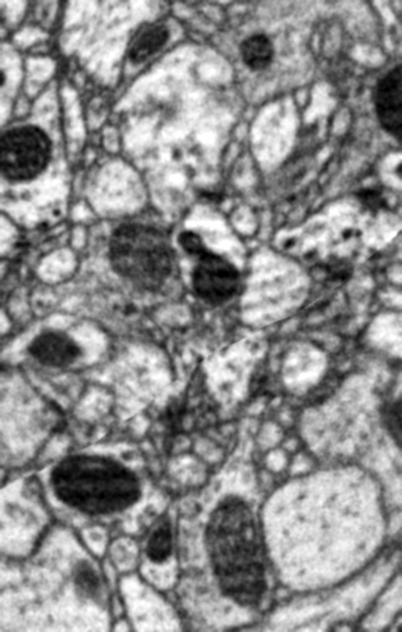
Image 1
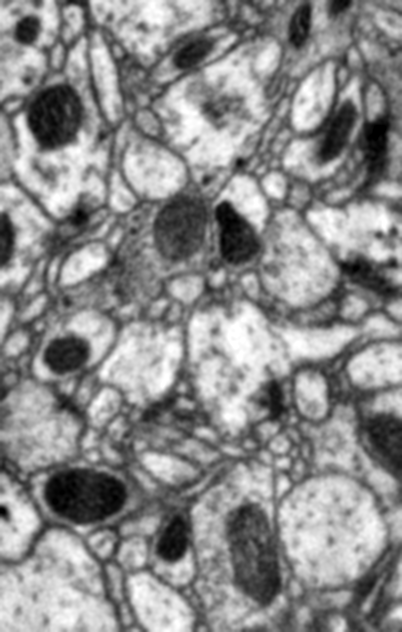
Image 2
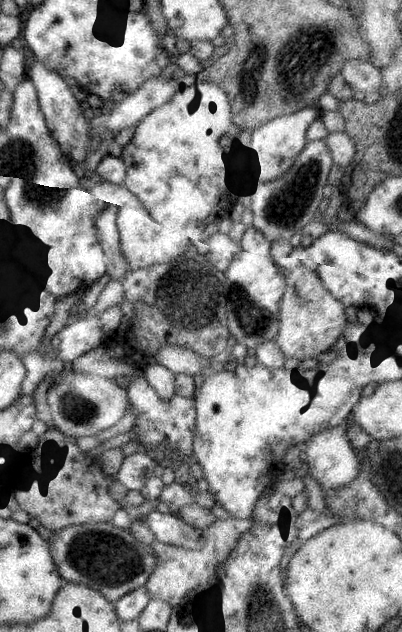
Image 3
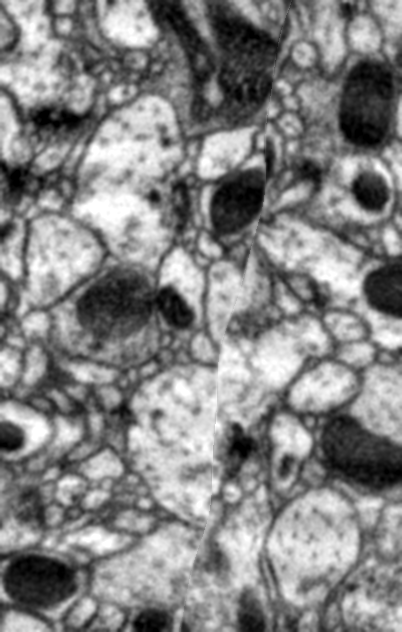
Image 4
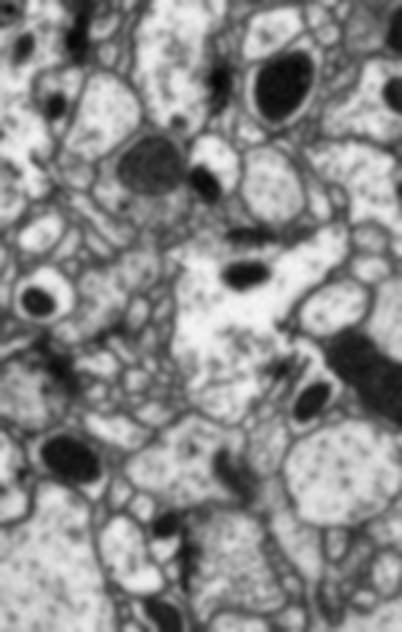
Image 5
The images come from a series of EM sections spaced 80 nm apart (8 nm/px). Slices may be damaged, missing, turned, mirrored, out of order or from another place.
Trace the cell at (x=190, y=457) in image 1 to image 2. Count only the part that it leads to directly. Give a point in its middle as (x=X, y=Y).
(x=172, y=470)

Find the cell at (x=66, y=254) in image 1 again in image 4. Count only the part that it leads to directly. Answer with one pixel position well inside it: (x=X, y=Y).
(x=2, y=370)

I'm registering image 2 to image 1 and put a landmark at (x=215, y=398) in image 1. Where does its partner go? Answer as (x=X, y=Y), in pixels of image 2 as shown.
(x=218, y=400)

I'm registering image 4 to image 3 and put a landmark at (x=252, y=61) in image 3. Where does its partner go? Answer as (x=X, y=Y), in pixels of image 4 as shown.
(x=200, y=76)

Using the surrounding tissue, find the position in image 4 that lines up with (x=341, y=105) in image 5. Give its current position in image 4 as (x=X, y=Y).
(x=299, y=195)

